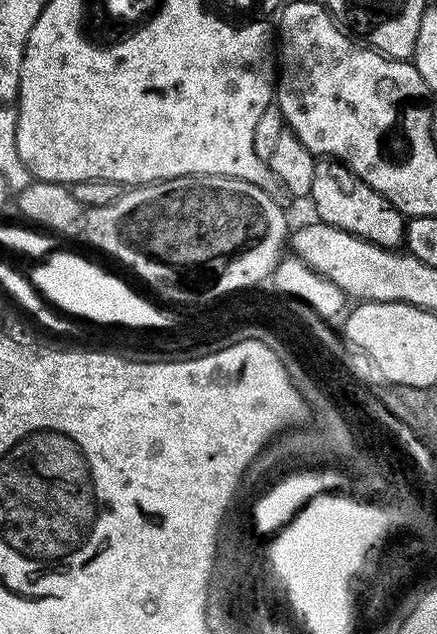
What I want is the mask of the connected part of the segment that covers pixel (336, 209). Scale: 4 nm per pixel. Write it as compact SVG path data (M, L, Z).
M331 158L317 159L314 166L314 186L310 203L323 223L334 226L338 230L346 230L358 238L368 240L383 248L399 249L404 244L406 217L378 190L366 186L362 178L358 178L339 160Z

